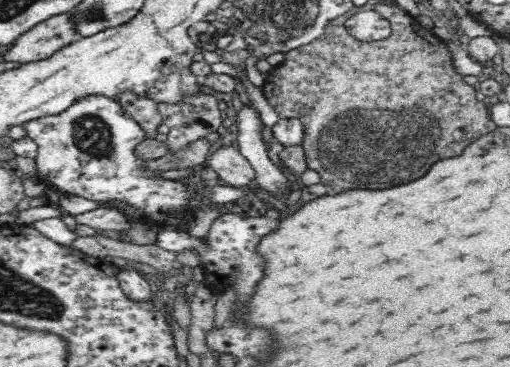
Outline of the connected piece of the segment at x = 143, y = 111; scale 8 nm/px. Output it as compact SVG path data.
M130 91L122 93L117 98L117 101L121 104L121 107L142 127L146 139L154 139L157 134L156 129L163 123L162 115L157 109L157 102L154 102L154 99L136 95L136 93Z

